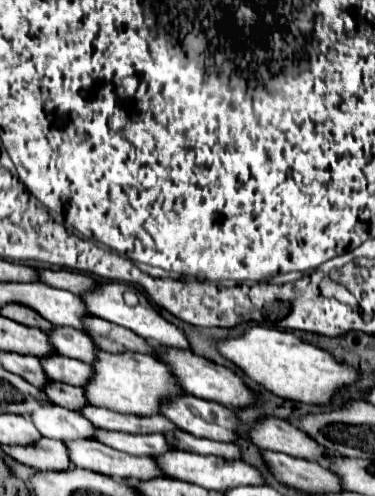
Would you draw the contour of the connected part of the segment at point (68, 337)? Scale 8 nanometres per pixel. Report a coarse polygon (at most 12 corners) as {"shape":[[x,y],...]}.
{"shape":[[58,326],[50,336],[58,354],[92,364],[98,346],[88,334]]}

